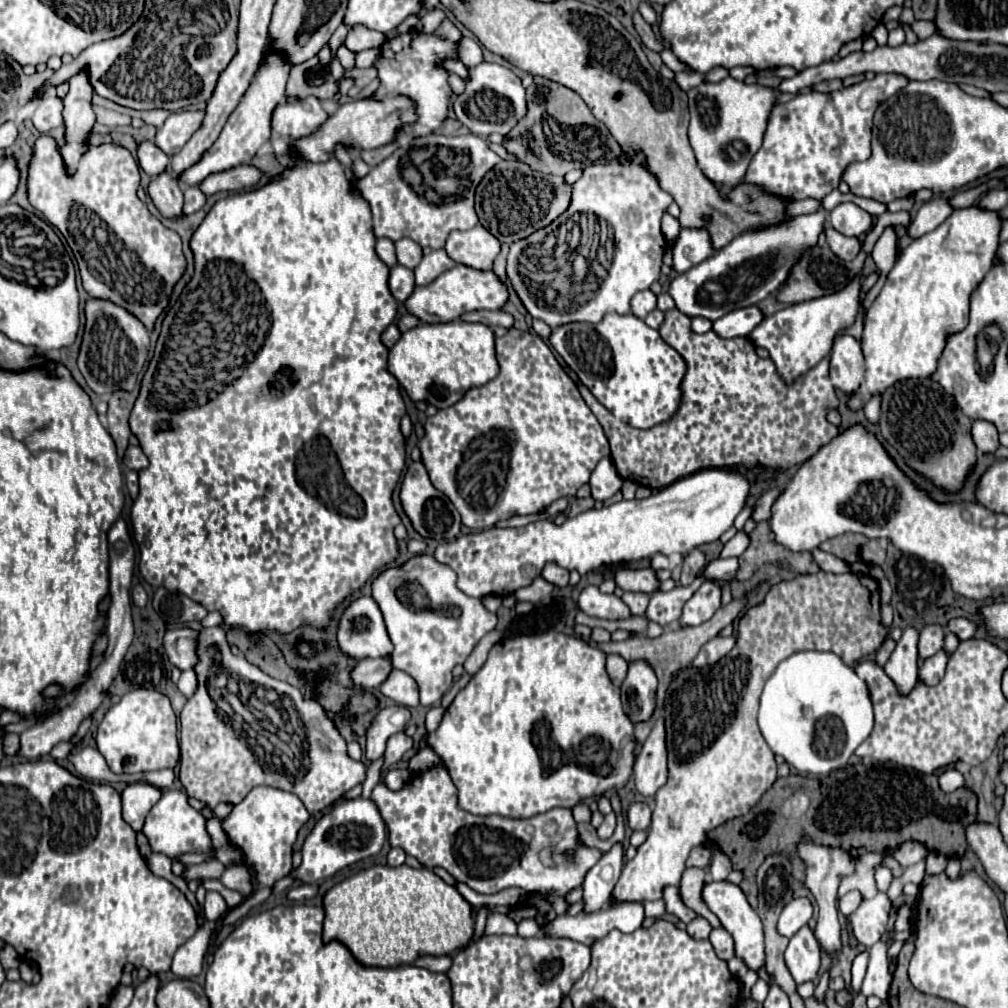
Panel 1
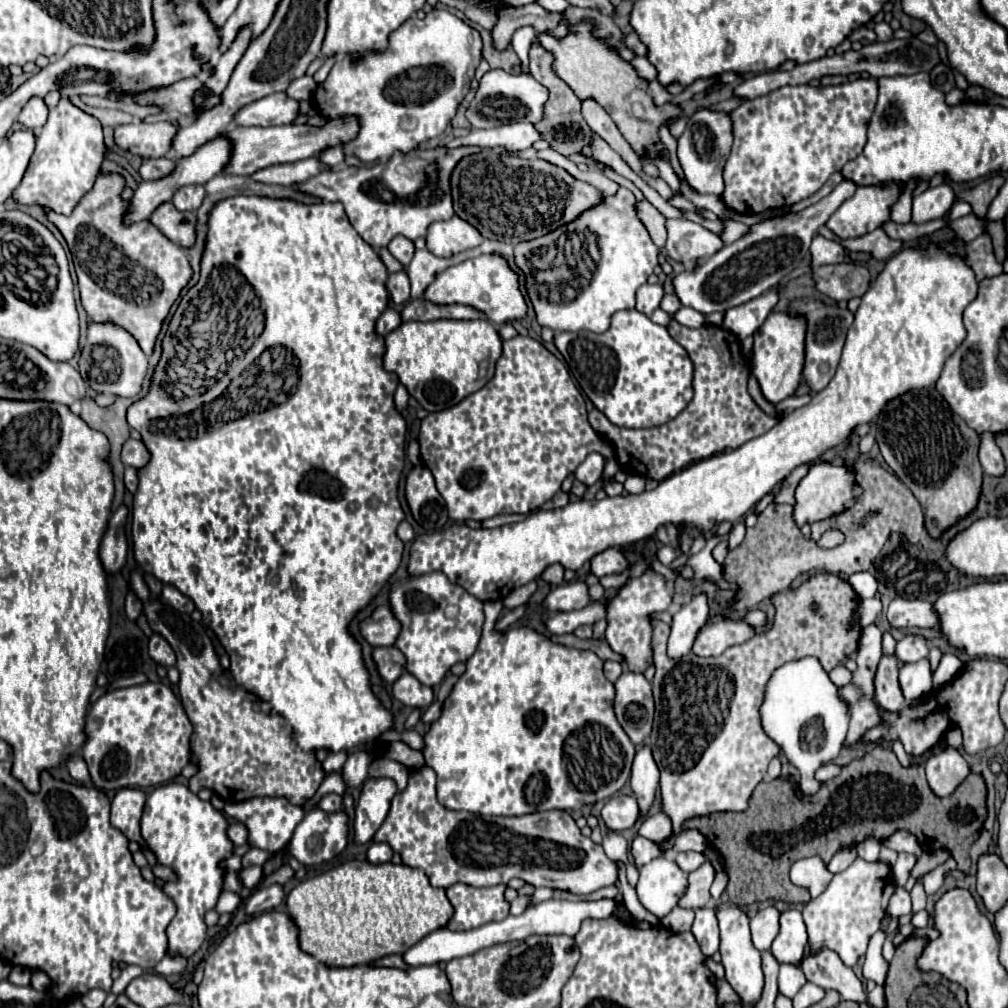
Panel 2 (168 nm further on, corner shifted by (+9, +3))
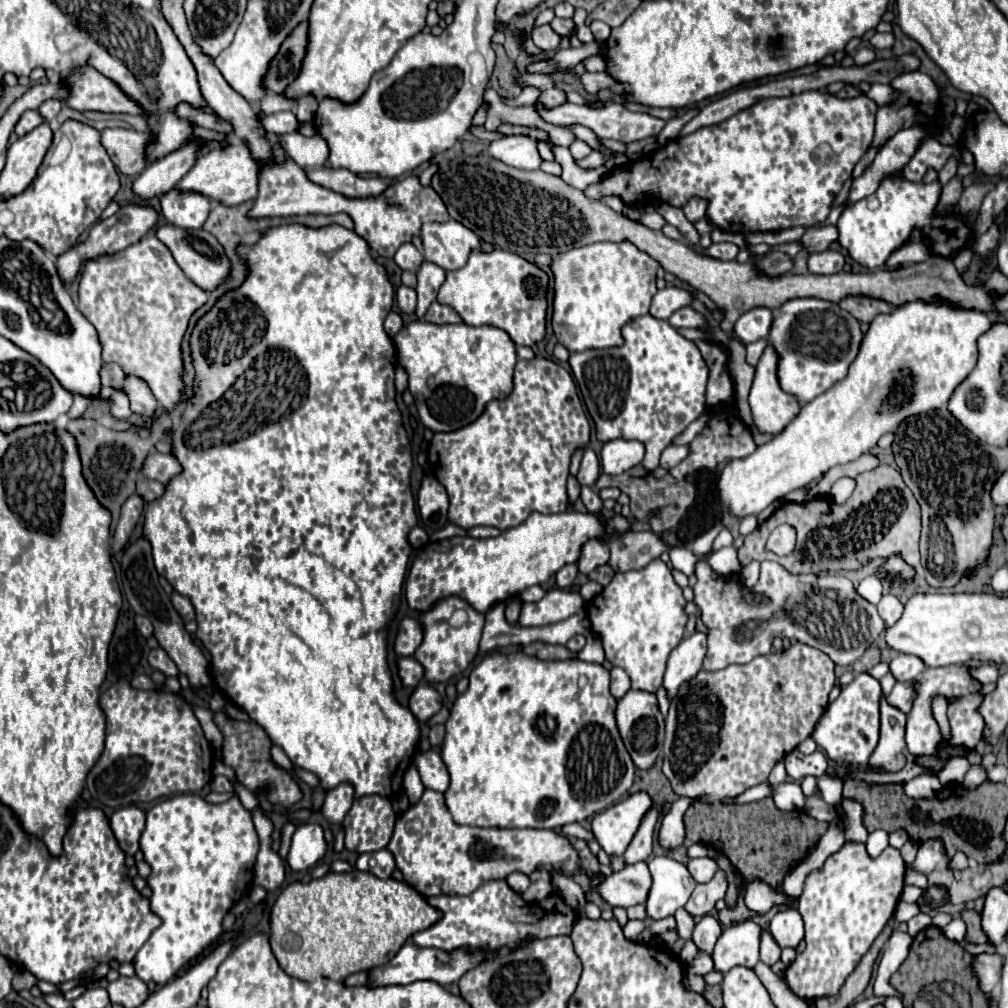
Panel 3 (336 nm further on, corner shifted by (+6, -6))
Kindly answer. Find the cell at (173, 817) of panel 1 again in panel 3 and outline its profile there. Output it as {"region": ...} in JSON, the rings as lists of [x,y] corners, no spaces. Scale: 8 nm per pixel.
{"region":[[[177,794],[157,802],[147,812],[141,850],[153,870],[147,878],[147,884],[153,890],[151,910],[163,920],[163,924],[141,946],[133,960],[133,966],[143,982],[153,980],[155,984],[163,986],[221,936],[223,916],[243,894],[249,892],[249,884],[253,880],[253,864],[259,852],[259,838],[253,826],[251,812],[243,808],[237,796],[223,804],[209,804],[199,794]]]}

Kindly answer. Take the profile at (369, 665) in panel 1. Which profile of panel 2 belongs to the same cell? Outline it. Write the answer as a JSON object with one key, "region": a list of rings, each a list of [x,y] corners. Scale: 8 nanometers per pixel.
{"region":[[[376,647],[374,649],[374,661],[378,665],[378,673],[384,681],[394,683],[406,669],[406,657],[398,647]]]}

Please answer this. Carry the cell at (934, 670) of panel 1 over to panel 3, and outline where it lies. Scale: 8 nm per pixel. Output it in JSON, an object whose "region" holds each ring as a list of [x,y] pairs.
{"region":[[[917,680],[911,682],[897,682],[891,690],[891,694],[887,696],[889,704],[893,704],[895,708],[901,708],[903,712],[911,712],[913,708],[913,700],[917,698]]]}

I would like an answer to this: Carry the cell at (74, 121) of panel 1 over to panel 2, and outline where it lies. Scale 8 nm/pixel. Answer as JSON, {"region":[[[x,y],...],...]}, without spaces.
{"region":[[[62,97],[60,103],[50,109],[48,121],[38,133],[36,151],[22,183],[12,193],[12,199],[20,205],[40,205],[52,209],[54,213],[70,215],[80,203],[82,195],[92,191],[94,179],[98,177],[104,161],[104,151],[106,147],[100,121]]]}

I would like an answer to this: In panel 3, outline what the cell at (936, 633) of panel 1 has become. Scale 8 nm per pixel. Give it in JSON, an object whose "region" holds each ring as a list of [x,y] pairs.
{"region":[[[899,654],[891,660],[891,674],[899,680],[899,682],[909,682],[921,676],[921,672],[925,670],[925,664],[921,658],[913,656],[913,654]]]}

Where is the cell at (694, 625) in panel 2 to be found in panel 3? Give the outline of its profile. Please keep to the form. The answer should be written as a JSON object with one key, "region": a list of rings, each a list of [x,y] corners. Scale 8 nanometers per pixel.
{"region":[[[695,630],[691,636],[685,636],[679,642],[679,646],[669,654],[663,680],[667,696],[673,696],[673,692],[677,692],[677,688],[685,680],[691,680],[701,670],[705,646],[707,646],[707,634]]]}

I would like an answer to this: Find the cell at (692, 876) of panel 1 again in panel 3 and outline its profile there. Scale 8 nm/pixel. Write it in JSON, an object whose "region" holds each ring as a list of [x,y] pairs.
{"region":[[[719,870],[711,882],[695,886],[689,902],[685,904],[685,910],[691,916],[701,918],[715,908],[715,902],[725,896],[725,890],[727,890],[727,878],[725,878],[725,872]]]}

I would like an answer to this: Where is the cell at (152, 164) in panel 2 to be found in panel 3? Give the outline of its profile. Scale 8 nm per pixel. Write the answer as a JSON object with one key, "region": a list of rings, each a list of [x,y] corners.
{"region":[[[173,188],[161,196],[161,210],[169,224],[179,228],[201,228],[209,216],[209,198],[199,192]]]}

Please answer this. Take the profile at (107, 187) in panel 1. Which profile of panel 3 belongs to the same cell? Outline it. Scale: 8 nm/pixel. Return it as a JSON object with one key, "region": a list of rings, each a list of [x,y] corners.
{"region":[[[155,238],[139,240],[139,246],[129,246],[115,254],[105,254],[99,258],[85,260],[83,276],[79,282],[79,312],[95,326],[99,344],[103,348],[105,362],[117,362],[127,372],[133,372],[145,378],[155,394],[155,398],[163,404],[163,408],[173,410],[179,416],[179,408],[175,406],[183,394],[181,386],[181,338],[187,330],[187,322],[191,314],[205,304],[207,292],[193,284],[185,272],[181,272],[179,264],[173,260],[171,252]]]}

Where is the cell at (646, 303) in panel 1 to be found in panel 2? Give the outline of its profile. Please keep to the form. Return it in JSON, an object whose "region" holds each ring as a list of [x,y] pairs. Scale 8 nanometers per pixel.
{"region":[[[644,283],[636,293],[636,309],[646,315],[652,315],[660,307],[662,295],[664,295],[664,289],[660,283],[656,283],[656,285]]]}

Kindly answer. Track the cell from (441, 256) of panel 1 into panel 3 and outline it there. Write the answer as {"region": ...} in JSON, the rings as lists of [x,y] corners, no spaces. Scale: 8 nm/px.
{"region":[[[423,262],[421,268],[417,270],[417,310],[415,310],[415,316],[421,320],[423,314],[427,312],[429,304],[437,298],[437,290],[441,288],[441,284],[445,282],[445,270],[439,268],[437,264],[431,264],[431,262]]]}

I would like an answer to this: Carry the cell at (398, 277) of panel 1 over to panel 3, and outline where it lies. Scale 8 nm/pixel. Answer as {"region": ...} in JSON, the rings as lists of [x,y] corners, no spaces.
{"region":[[[399,286],[399,290],[397,290],[397,306],[399,306],[399,310],[405,312],[405,314],[413,314],[415,304],[417,304],[415,290],[409,288],[409,286]]]}

